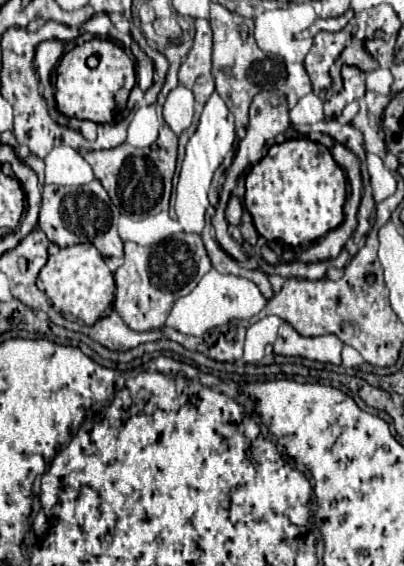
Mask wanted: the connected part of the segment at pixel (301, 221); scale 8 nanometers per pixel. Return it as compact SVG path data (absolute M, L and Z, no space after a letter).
M306 137L302 139L288 139L284 143L272 145L266 153L266 157L256 163L248 177L246 177L246 195L244 195L244 207L250 211L256 231L266 241L284 241L288 247L300 247L310 245L316 239L324 237L324 233L336 229L344 221L344 201L346 201L346 177L340 165L332 159L330 151L314 143Z

